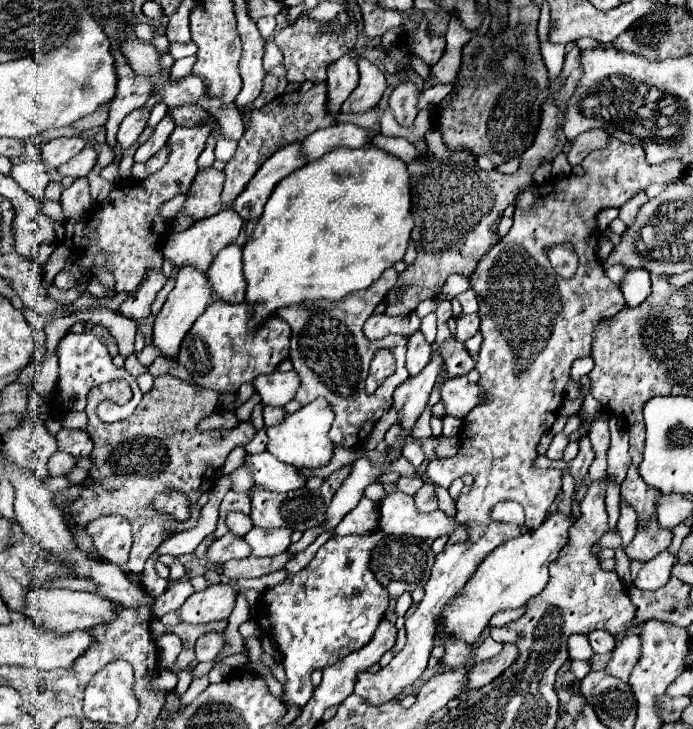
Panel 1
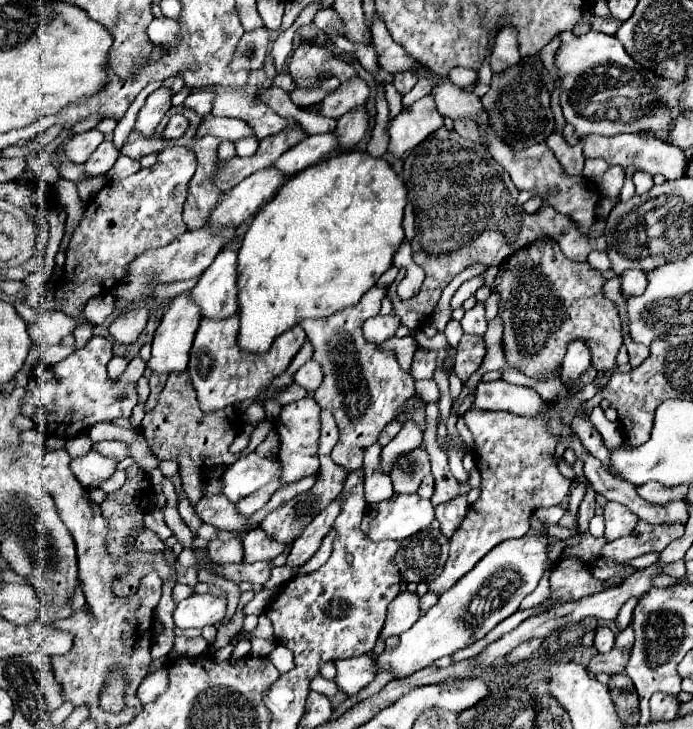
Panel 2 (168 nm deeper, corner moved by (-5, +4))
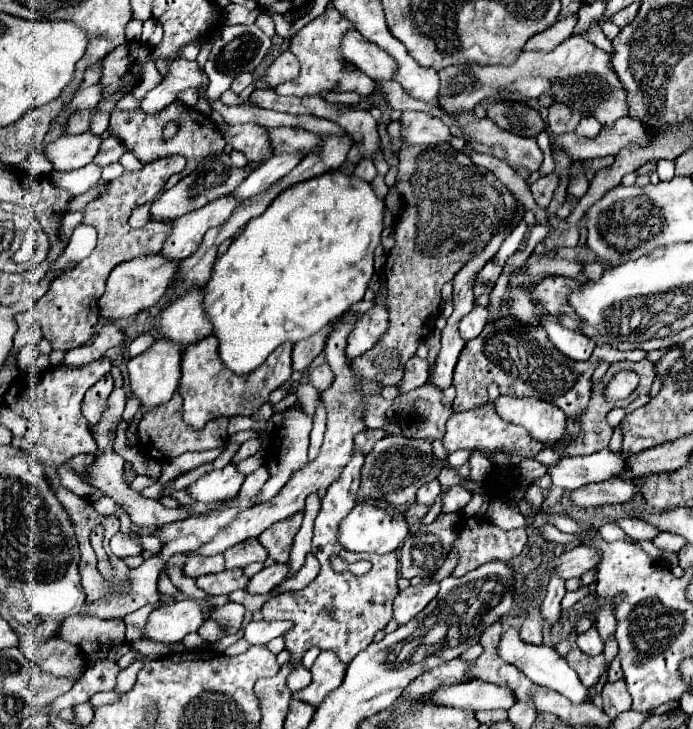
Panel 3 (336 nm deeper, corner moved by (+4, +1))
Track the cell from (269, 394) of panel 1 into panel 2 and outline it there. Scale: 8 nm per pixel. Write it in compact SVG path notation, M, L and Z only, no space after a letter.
M315 360L305 362L299 368L299 372L295 374L295 382L299 386L303 386L305 390L317 390L321 386L321 382L323 382L323 370L321 370L321 366Z

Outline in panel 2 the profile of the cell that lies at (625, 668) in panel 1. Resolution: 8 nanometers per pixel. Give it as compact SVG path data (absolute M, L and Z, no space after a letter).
M613 648L607 654L595 654L587 664L587 672L591 678L595 678L599 672L605 672L609 676L623 674L627 660L629 660L629 652L619 652Z

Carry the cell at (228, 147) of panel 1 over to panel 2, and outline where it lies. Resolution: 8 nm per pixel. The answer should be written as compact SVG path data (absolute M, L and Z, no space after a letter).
M251 136L247 140L235 142L235 146L237 146L237 156L253 156L255 150L257 150L257 146L259 146L259 140Z

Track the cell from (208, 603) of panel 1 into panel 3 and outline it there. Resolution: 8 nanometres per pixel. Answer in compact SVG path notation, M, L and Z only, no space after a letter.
M194 599L176 601L168 607L158 607L150 613L146 621L146 635L160 643L182 641L188 633L198 631L206 621L204 607Z

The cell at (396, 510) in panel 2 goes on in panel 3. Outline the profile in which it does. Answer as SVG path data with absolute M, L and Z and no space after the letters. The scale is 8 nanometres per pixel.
M358 503L350 515L340 523L340 531L338 531L338 541L342 547L346 547L348 551L360 553L360 551L370 551L370 553L390 553L396 551L400 547L400 543L404 541L404 537L408 535L408 521L406 515L388 515L380 509L376 509L374 505L366 505L366 503Z

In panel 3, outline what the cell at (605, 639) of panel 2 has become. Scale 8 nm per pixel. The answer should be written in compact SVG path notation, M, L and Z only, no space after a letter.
M592 627L592 629L588 629L586 633L578 635L576 643L578 643L578 649L582 649L582 651L588 653L588 655L598 655L598 653L602 653L602 649L604 649L602 637L598 635L596 627Z

